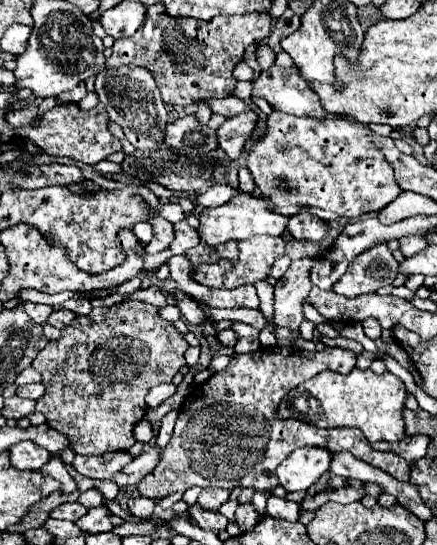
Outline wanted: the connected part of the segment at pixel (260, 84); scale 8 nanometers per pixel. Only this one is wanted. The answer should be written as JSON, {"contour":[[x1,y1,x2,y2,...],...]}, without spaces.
{"contour":[[284,50,276,56,276,62,270,70,262,72,260,78,254,82,254,90,252,90,252,96,262,96,266,98,274,110,280,110,280,112,286,112,286,114,294,114,294,116,310,116,310,118,324,118,324,116,332,116,332,118,340,118,336,114,330,114,326,110,322,110,322,102,318,102,318,94,314,94,310,90,310,84,296,76,296,66,294,66,294,60,290,58,290,54,286,54]]}

